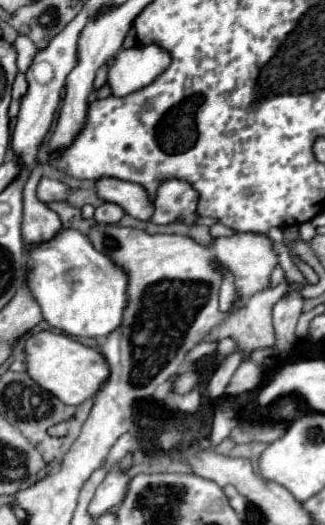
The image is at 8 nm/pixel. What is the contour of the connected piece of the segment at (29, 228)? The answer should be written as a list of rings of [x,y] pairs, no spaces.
[[[43,164],[33,168],[33,172],[27,178],[25,188],[23,188],[23,224],[21,224],[21,230],[23,230],[23,240],[27,244],[47,242],[61,228],[61,220],[59,220],[57,212],[51,210],[49,204],[39,202],[39,198],[35,194],[41,176],[43,176]]]

